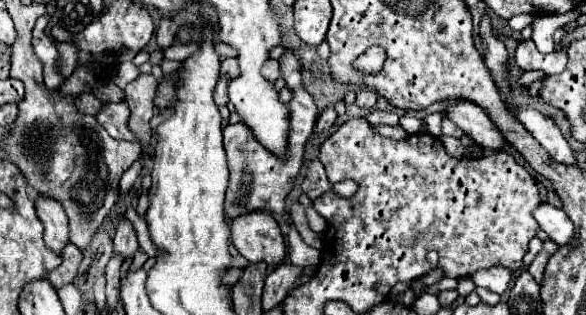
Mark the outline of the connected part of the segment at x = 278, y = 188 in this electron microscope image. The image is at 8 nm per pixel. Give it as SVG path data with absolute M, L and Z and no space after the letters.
M287 46L285 52L277 58L277 62L279 62L279 70L285 80L285 86L293 94L293 98L289 102L291 126L289 126L289 136L287 136L287 158L285 160L275 158L275 154L271 154L271 150L267 150L265 146L259 146L259 142L255 142L255 134L251 134L251 130L247 130L247 126L243 126L241 122L229 124L223 130L223 146L227 152L227 164L229 164L229 188L227 188L227 196L225 196L225 214L229 220L233 220L247 212L269 210L271 214L279 216L279 220L289 226L291 262L297 266L319 266L321 252L307 246L301 240L293 220L287 216L287 210L285 210L285 196L291 192L293 180L299 174L299 168L303 164L303 148L305 148L307 138L311 136L311 130L313 130L313 124L315 124L319 112L317 112L313 96L303 86L303 78L301 78L303 62L301 62L299 52L293 50L291 46Z

